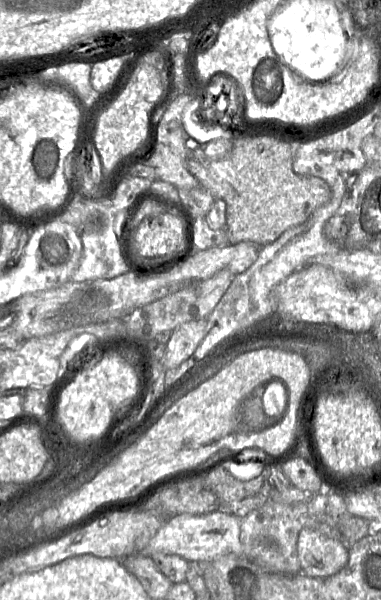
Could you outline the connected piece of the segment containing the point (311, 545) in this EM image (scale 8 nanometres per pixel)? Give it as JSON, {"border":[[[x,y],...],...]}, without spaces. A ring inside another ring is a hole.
{"border":[[[311,528],[298,535],[297,555],[301,573],[326,579],[342,570],[349,558],[348,546]]]}

